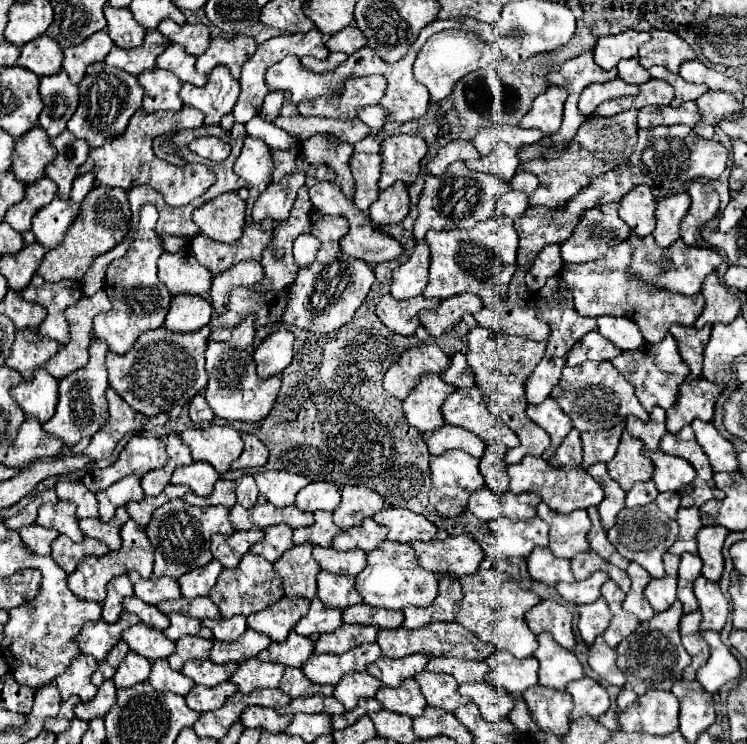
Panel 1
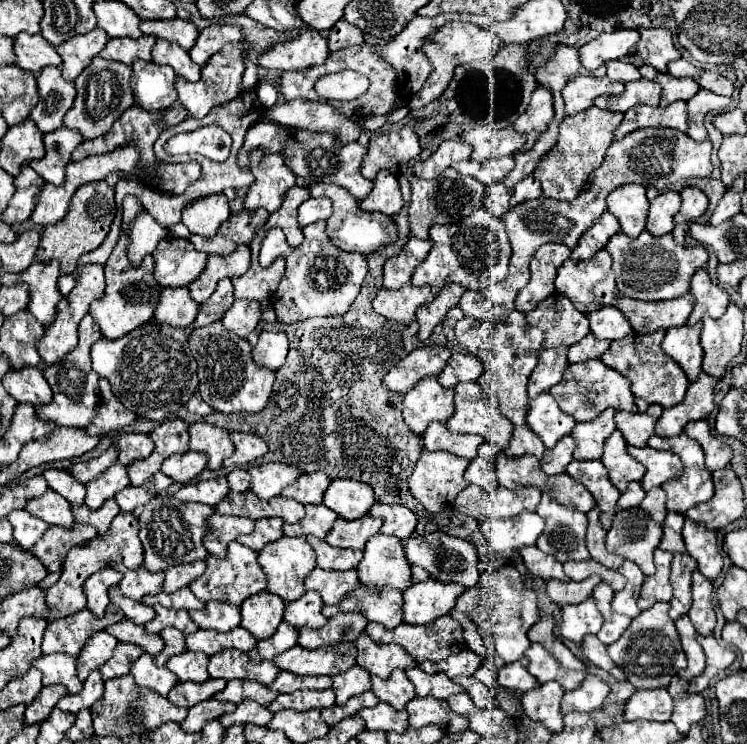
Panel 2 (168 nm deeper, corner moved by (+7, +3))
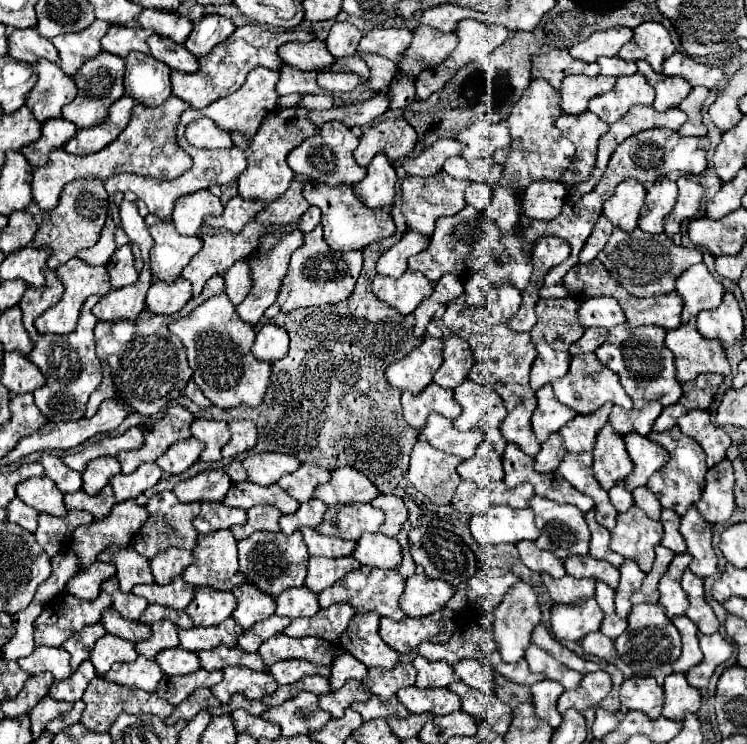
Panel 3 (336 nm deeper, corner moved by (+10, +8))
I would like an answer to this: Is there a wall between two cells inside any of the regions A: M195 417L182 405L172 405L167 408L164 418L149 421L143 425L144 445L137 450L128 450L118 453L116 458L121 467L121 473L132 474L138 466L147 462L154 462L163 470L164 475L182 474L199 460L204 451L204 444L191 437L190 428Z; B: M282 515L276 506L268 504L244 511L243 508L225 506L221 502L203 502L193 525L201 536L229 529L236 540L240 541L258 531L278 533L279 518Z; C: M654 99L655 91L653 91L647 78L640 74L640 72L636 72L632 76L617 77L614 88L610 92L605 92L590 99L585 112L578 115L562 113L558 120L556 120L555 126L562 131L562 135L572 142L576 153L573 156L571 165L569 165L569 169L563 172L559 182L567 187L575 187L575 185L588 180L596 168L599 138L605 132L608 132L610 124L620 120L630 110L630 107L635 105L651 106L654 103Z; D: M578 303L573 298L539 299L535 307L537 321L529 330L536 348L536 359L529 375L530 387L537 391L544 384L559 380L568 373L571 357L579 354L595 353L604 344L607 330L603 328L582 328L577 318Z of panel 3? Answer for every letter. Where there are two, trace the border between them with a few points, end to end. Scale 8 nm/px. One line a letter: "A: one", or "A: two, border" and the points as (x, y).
A: two, border (190, 437), (174, 442), (155, 462)
B: two, border (247, 511), (246, 521), (229, 529)
C: two, border (587, 110), (590, 109), (596, 113), (609, 125)
D: two, border (585, 329), (581, 336), (568, 348), (570, 357)

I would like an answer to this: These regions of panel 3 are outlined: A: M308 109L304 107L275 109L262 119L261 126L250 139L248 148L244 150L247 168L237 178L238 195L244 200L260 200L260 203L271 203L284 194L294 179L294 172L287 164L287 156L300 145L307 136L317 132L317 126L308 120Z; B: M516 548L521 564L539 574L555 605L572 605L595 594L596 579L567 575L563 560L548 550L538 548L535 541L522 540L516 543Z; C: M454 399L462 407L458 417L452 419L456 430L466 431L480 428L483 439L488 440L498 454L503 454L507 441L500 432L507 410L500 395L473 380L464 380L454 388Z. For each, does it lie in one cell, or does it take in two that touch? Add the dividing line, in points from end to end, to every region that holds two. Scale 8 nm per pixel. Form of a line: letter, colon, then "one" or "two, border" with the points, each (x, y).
A: one
B: two, border (539, 575), (543, 572), (557, 578), (567, 575)
C: one

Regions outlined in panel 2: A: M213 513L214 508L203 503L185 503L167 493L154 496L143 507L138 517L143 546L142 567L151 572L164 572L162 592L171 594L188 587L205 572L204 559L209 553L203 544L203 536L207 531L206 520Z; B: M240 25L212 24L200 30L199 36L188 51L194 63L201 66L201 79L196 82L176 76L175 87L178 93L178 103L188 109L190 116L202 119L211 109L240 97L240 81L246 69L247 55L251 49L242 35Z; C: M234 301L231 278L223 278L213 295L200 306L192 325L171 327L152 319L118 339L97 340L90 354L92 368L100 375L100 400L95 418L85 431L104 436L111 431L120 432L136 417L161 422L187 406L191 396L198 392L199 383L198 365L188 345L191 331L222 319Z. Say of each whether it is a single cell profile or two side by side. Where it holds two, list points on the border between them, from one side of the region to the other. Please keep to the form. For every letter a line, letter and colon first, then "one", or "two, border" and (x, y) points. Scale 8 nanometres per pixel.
A: two, border (203, 560), (196, 559), (184, 564), (176, 564), (167, 568), (164, 572)
B: two, border (243, 38), (237, 42), (226, 43), (201, 67)
C: two, border (100, 377), (103, 376), (108, 380), (114, 396), (137, 416)

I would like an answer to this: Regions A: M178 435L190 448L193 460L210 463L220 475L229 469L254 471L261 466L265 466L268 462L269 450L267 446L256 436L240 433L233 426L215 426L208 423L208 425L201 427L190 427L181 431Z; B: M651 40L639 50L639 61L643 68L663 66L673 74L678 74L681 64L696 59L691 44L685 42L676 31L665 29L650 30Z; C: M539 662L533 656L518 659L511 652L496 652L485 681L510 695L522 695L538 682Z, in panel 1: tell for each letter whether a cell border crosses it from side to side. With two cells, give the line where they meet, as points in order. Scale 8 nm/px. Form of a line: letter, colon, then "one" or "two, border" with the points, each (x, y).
A: two, border (241, 433), (243, 447), (239, 455), (230, 464), (231, 468)
B: one
C: one

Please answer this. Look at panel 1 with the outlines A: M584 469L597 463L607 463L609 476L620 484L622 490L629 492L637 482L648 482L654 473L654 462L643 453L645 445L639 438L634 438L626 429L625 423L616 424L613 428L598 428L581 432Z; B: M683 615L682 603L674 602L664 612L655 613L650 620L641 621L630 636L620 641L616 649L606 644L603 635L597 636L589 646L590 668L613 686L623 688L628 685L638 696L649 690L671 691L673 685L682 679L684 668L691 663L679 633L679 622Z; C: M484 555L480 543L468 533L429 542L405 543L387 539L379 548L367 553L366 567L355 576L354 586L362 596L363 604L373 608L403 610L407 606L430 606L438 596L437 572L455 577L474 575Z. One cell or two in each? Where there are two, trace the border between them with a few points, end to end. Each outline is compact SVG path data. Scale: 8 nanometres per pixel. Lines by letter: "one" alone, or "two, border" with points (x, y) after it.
A: two, border (624, 428), (620, 434), (615, 453), (606, 462)
B: two, border (615, 649), (615, 664), (623, 675), (625, 684)
C: two, border (411, 543), (411, 547), (416, 552), (417, 561), (423, 567), (435, 573)

